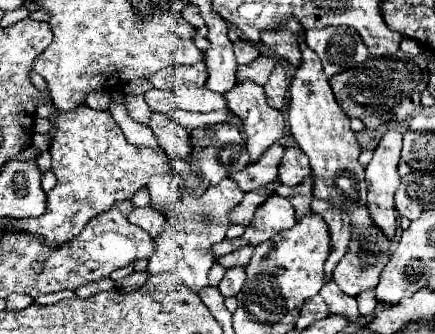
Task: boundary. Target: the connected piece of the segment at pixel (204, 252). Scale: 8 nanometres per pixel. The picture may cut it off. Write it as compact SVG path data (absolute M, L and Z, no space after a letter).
M173 160L171 170L165 176L153 176L147 184L147 190L151 196L151 206L157 206L167 216L167 232L159 236L157 252L151 256L147 272L151 276L171 272L179 276L193 292L199 292L209 284L207 272L215 262L215 258L211 256L211 246L225 238L227 228L231 226L231 222L227 222L227 214L243 200L243 192L239 192L237 184L231 178L223 178L217 184L217 196L195 198L185 190L183 176L177 174Z

